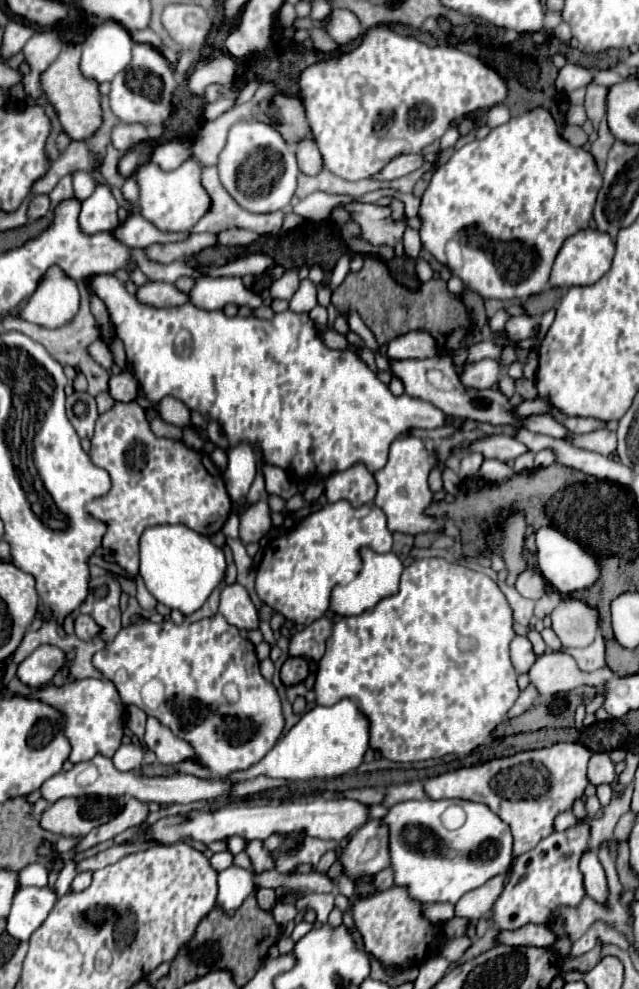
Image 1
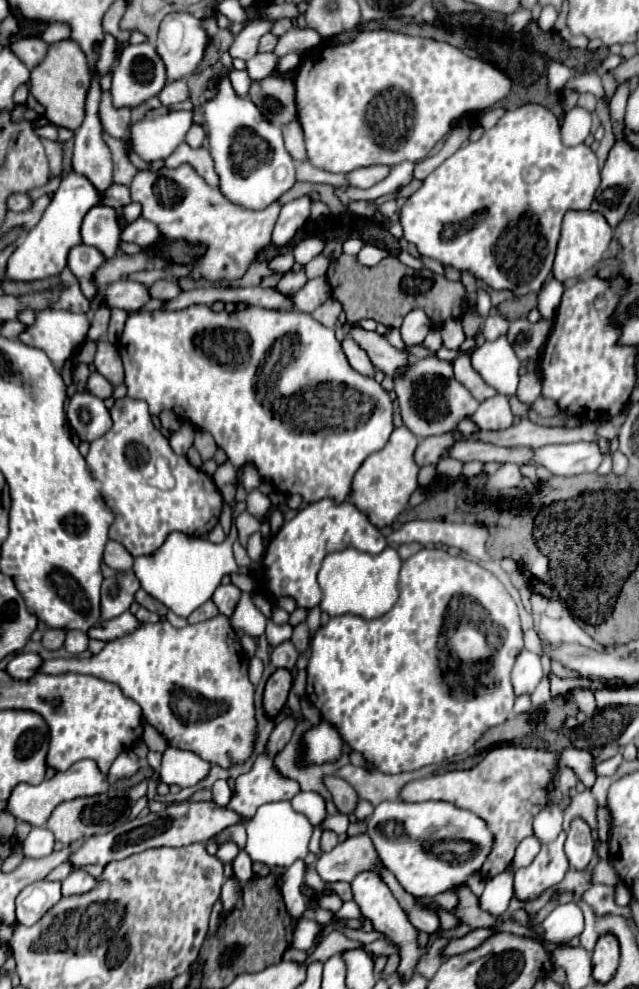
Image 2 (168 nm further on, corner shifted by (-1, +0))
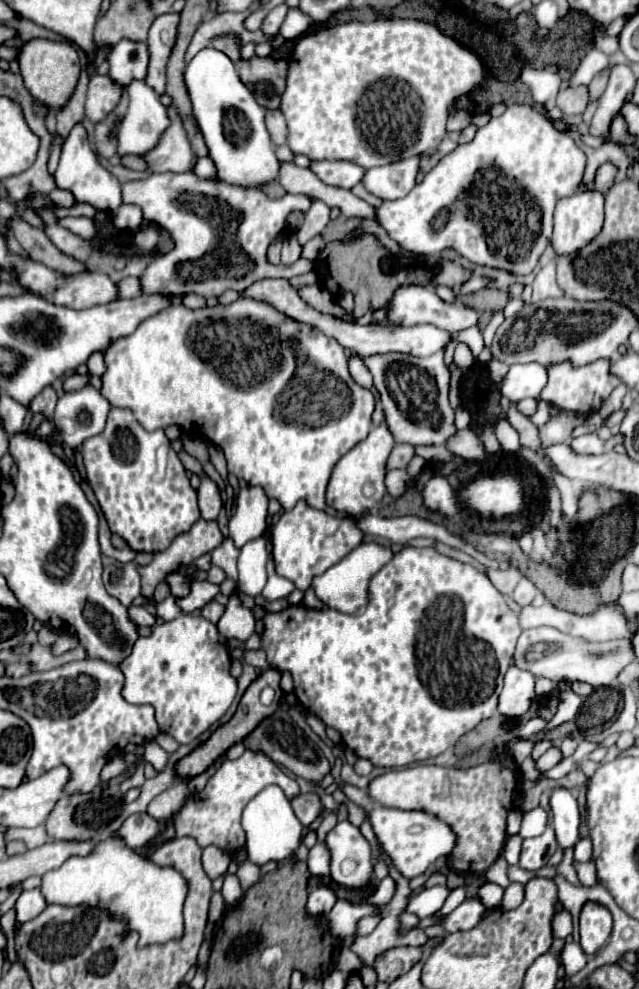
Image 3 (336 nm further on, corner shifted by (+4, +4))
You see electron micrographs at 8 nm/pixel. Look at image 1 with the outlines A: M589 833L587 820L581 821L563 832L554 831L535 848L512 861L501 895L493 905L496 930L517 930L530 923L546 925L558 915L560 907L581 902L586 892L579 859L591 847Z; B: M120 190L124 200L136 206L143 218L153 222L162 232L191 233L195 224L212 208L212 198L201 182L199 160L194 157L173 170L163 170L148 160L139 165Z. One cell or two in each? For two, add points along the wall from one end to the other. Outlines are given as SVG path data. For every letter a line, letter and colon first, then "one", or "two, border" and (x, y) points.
A: one
B: two, border (134, 176), (135, 184), (138, 187), (136, 206)

